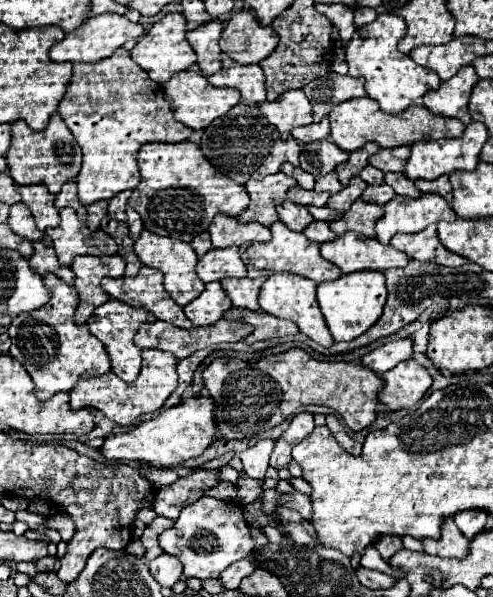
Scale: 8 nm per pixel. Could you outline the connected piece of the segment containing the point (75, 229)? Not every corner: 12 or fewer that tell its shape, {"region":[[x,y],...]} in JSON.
{"region":[[71,207],[59,227],[47,229],[61,265],[77,255],[117,253],[117,243],[101,229],[91,231]]}

